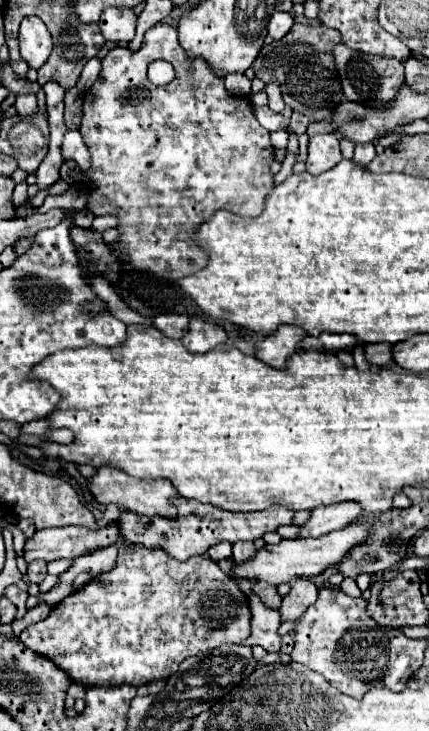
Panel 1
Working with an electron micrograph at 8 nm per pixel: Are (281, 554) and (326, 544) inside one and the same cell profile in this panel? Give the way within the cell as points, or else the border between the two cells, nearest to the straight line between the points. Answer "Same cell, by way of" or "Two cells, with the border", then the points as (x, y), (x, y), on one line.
Same cell, by way of (321, 555)

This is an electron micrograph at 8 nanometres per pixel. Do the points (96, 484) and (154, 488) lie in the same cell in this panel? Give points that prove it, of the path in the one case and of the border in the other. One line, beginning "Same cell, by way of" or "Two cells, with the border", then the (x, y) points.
Same cell, by way of (139, 494)

